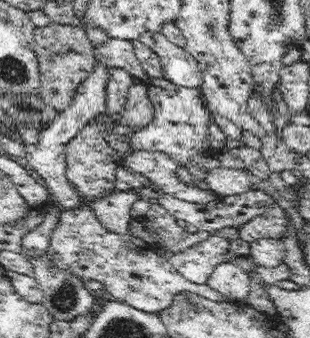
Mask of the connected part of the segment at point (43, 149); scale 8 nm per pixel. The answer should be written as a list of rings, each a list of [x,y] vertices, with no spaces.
[[[86,28],[85,31],[88,41],[90,41],[90,45],[92,45],[92,50],[94,50],[95,64],[92,72],[86,76],[86,80],[81,82],[76,96],[74,96],[74,102],[68,106],[68,109],[59,112],[53,121],[45,129],[41,130],[39,141],[35,145],[24,145],[25,158],[28,164],[45,180],[47,189],[49,193],[52,194],[52,198],[54,202],[58,204],[61,212],[75,211],[87,204],[86,200],[77,191],[75,185],[68,180],[67,148],[68,143],[78,132],[86,125],[89,125],[90,120],[92,120],[100,110],[105,110],[105,98],[107,97],[107,88],[111,81],[111,72],[113,69],[113,66],[106,64],[101,59],[101,56],[99,56],[101,46],[108,39],[106,33],[100,31],[100,29],[90,28]]]

